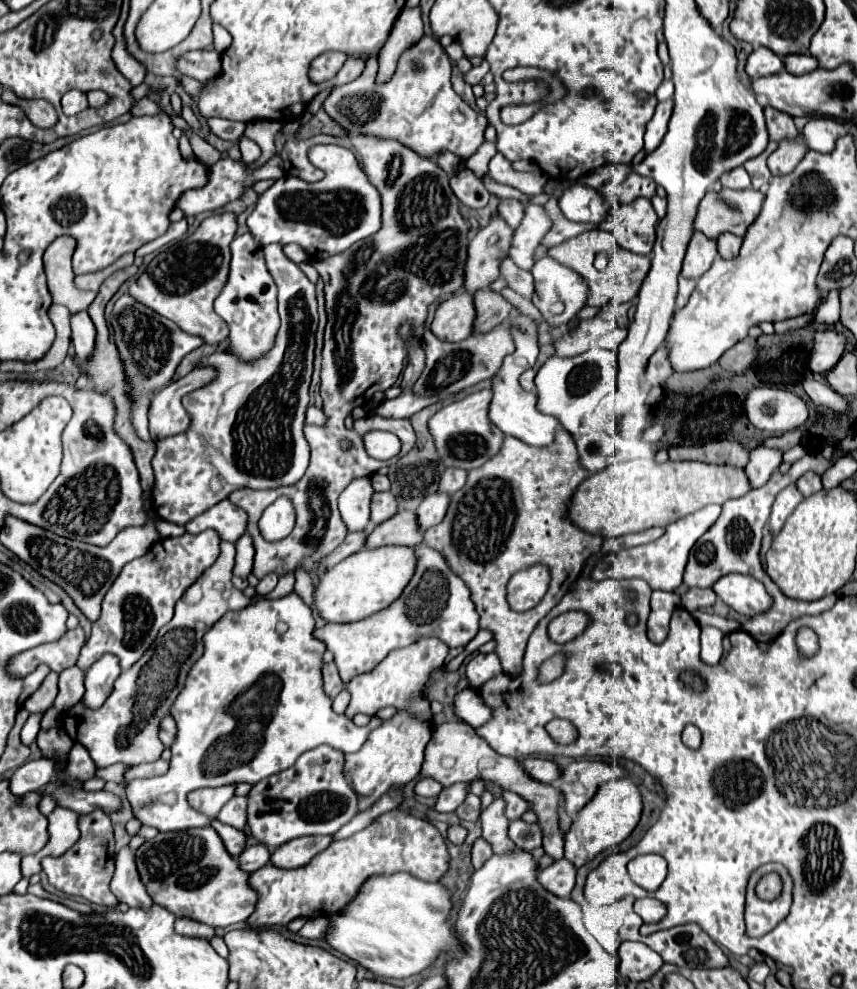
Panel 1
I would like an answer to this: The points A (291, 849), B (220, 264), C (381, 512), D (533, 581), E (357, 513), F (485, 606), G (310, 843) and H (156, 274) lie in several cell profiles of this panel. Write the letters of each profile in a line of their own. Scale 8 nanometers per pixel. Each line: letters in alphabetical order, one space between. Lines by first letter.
A G
B H
C
D
E
F

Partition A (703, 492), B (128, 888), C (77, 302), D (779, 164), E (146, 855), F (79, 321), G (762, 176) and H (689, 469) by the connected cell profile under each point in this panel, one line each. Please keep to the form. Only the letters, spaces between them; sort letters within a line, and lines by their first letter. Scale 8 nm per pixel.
A H
B
C
D
E
F
G

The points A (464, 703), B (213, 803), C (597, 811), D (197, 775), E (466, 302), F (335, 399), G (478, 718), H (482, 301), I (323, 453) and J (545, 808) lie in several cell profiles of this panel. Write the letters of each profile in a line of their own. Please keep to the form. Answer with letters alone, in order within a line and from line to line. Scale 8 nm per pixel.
A G
B
C
D
E
F I
H
J

